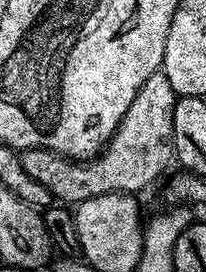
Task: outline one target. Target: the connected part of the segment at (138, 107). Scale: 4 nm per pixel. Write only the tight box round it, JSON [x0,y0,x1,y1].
[20,70,177,206]

